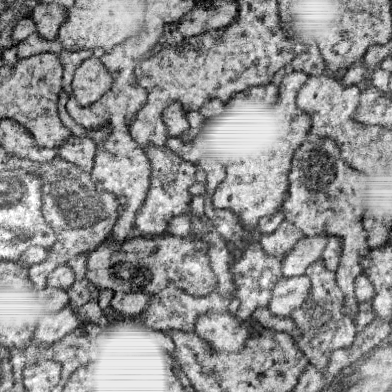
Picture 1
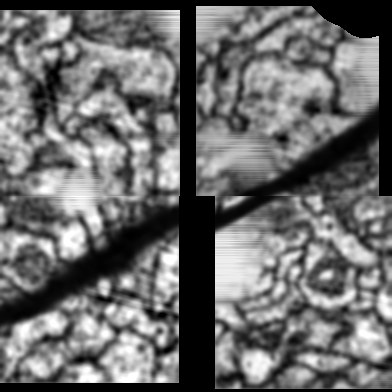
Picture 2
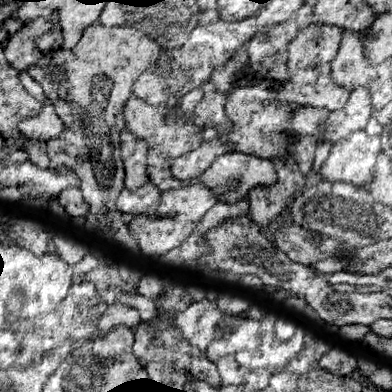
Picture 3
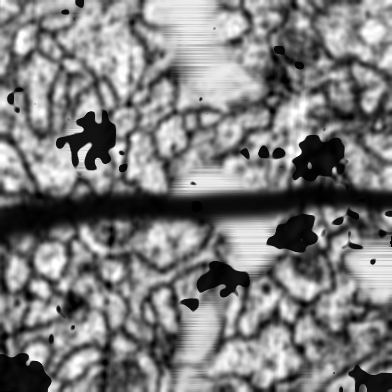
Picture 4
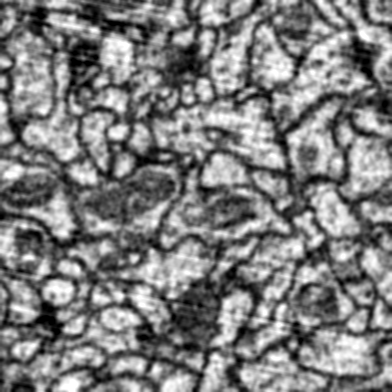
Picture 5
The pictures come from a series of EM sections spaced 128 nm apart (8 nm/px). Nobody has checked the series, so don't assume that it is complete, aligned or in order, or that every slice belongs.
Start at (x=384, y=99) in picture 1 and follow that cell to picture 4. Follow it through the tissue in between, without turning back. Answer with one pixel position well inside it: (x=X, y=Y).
(x=389, y=146)

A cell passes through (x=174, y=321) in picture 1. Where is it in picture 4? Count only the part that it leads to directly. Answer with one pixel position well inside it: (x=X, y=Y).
(x=189, y=290)

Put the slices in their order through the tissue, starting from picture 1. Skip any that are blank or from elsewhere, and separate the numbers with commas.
1, 4, 5, 2, 3

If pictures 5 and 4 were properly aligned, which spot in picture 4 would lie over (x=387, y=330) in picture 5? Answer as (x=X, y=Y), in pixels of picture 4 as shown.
(x=385, y=305)

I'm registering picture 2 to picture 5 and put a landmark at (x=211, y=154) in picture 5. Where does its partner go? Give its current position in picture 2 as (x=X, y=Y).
(x=211, y=182)

